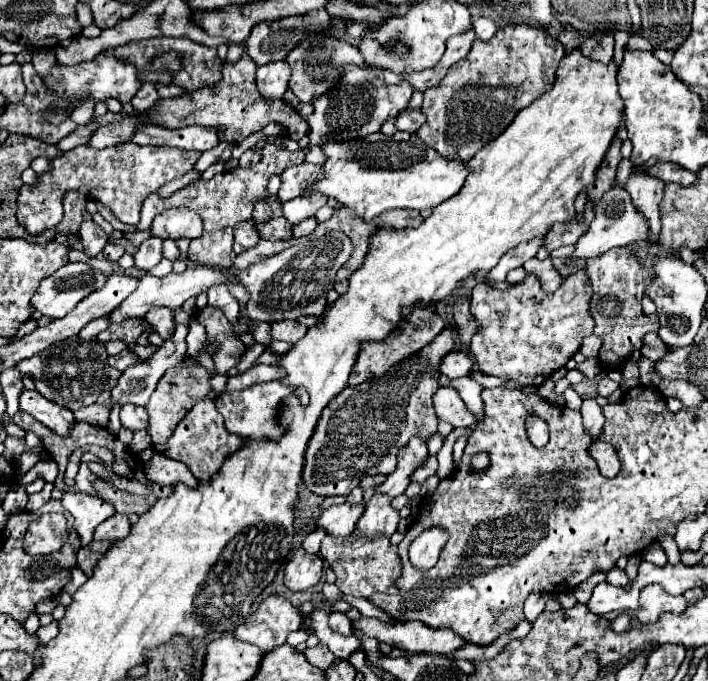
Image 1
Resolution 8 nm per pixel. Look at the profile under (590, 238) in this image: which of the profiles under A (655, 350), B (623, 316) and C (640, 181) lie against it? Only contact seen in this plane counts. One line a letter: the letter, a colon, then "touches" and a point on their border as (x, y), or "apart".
A: apart
B: touches (606, 251)
C: touches (640, 211)

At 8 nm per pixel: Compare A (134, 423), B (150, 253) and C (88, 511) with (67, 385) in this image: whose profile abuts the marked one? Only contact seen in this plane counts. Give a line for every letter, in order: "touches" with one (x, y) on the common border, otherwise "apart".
A: apart
B: apart
C: apart

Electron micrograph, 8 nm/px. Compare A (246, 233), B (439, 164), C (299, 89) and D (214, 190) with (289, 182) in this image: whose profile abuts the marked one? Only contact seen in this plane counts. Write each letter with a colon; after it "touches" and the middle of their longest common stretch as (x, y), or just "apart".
A: apart
B: touches (315, 183)
C: apart
D: touches (292, 165)

